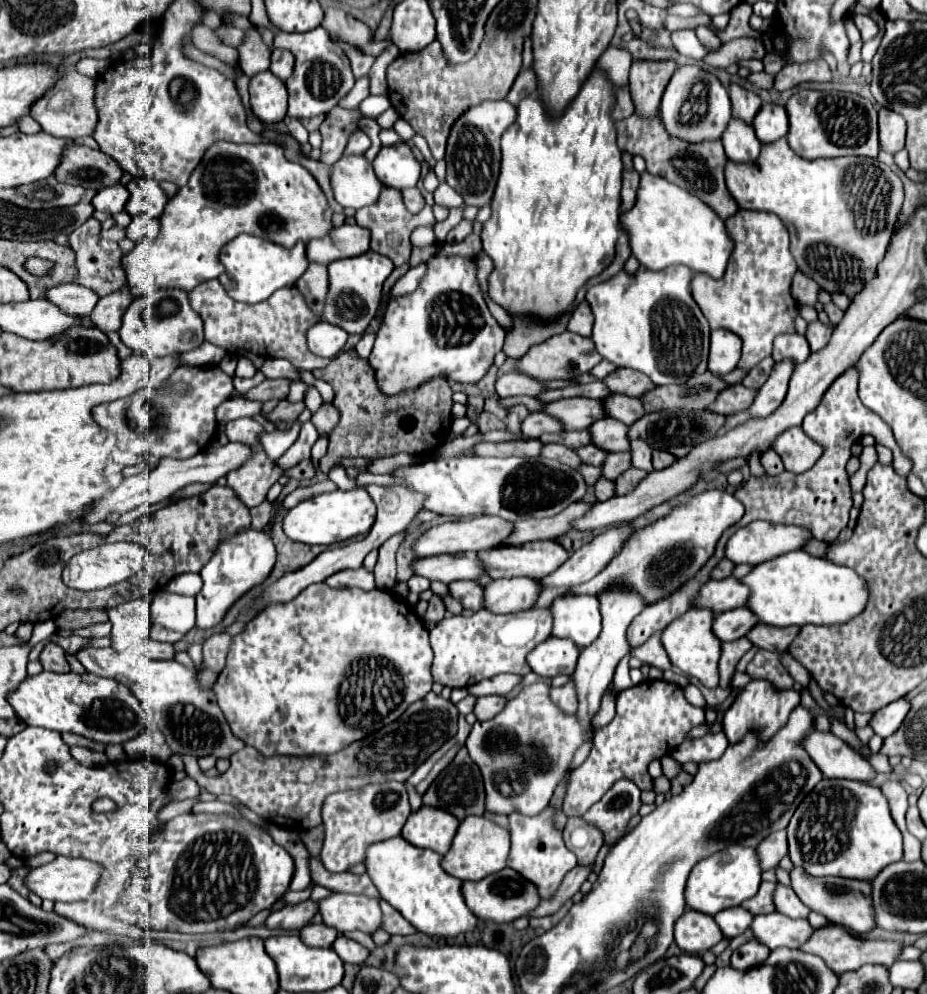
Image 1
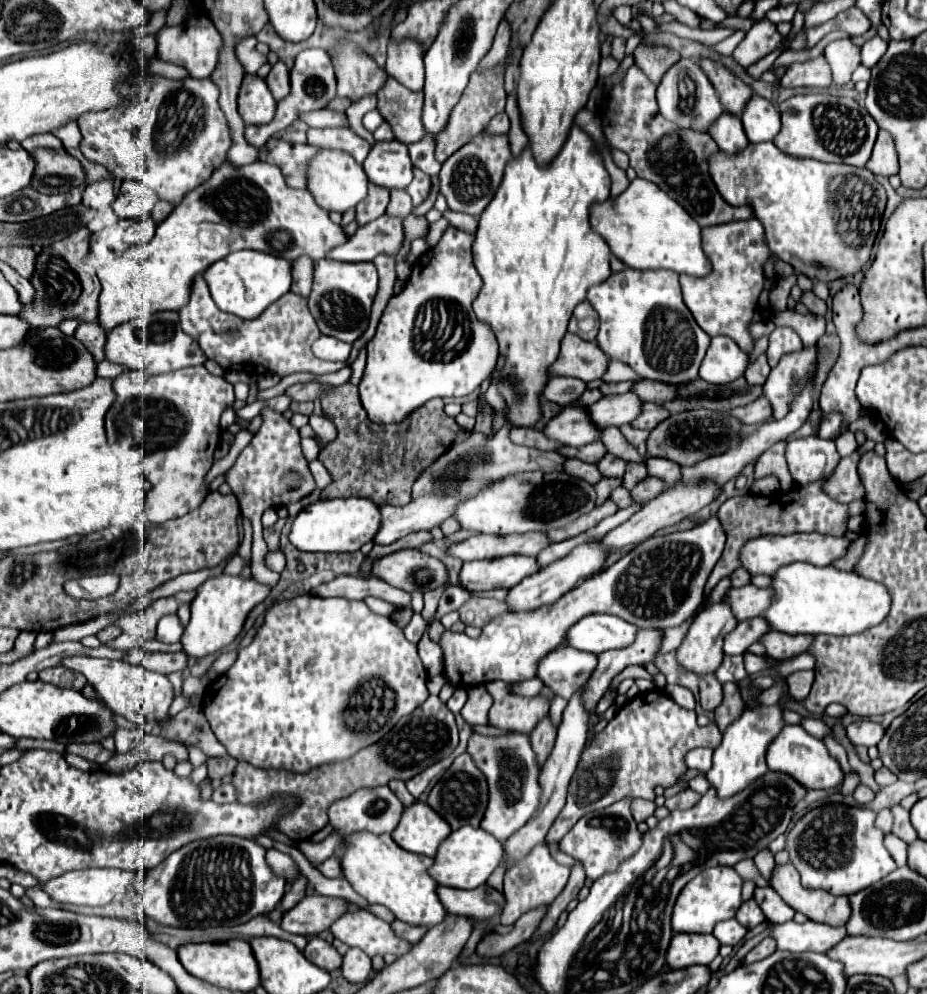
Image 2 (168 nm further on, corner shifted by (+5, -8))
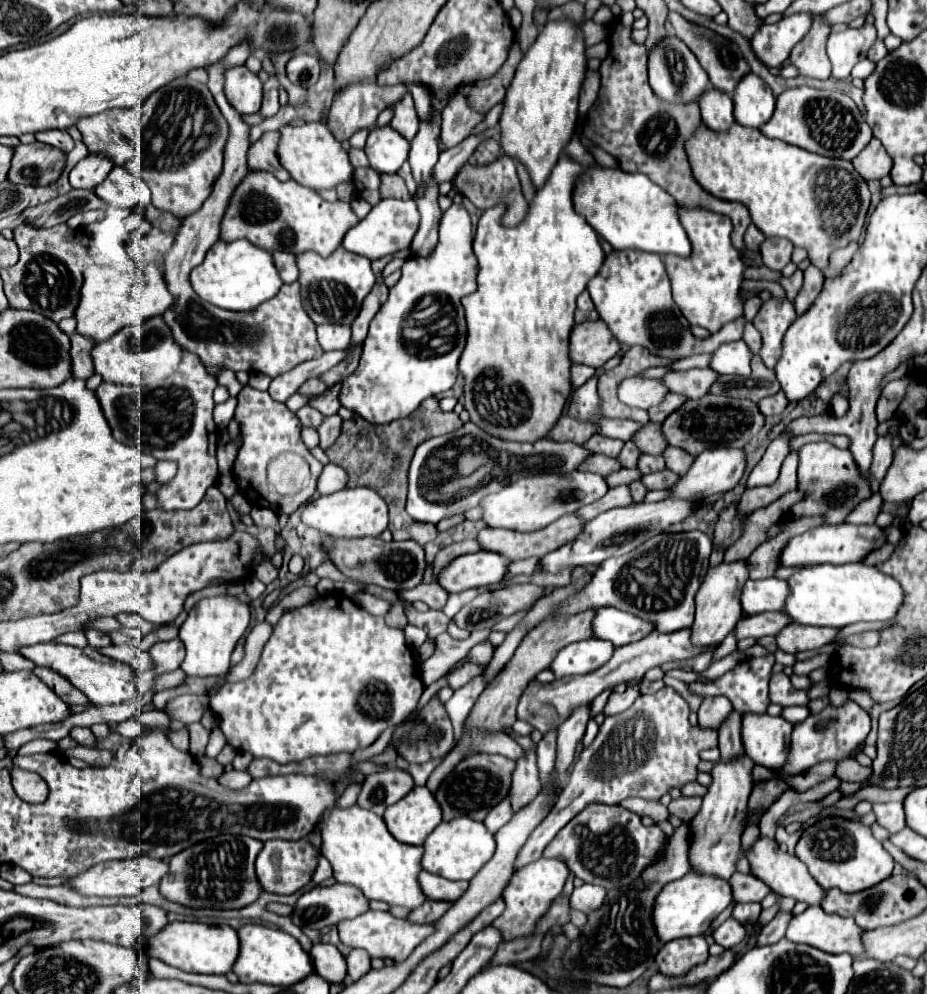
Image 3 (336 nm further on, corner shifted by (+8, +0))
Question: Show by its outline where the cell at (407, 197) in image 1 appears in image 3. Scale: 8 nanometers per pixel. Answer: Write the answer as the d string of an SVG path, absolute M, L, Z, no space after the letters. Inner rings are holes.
M383 173L381 175L381 199L387 199L387 197L395 197L395 199L411 199L407 187L405 187L405 181L397 175L397 173Z

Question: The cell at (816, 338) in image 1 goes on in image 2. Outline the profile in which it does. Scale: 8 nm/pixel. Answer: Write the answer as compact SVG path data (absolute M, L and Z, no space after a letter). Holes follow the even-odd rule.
M778 311L778 313L772 313L772 321L776 327L794 329L800 335L804 347L816 347L820 337L826 331L824 317L816 317L816 315L800 315L800 313L790 313L790 311Z

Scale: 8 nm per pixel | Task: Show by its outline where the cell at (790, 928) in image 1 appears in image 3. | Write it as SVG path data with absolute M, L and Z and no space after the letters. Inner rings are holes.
M807 907L787 927L787 939L793 943L807 943L825 953L849 953L855 959L865 953L863 933L851 917L829 915L819 907Z

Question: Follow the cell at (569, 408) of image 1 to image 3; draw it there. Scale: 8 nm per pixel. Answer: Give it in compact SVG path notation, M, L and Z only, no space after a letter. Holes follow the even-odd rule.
M643 375L629 377L619 385L619 399L629 407L649 409L663 403L663 397L669 393L663 379L647 379Z

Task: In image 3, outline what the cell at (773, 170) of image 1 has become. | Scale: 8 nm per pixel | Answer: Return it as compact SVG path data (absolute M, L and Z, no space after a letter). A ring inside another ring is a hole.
M739 123L731 125L727 133L715 133L707 129L707 125L699 125L693 137L687 139L687 157L691 161L691 173L695 173L695 181L707 189L713 197L725 201L739 201L747 205L749 215L757 229L763 231L765 237L785 237L795 247L803 247L809 253L809 261L819 269L827 267L829 255L835 251L835 237L823 229L823 221L819 221L819 201L815 201L815 177L827 169L827 165L835 165L835 159L821 157L801 147L789 145L779 139L765 137L759 129L747 129Z

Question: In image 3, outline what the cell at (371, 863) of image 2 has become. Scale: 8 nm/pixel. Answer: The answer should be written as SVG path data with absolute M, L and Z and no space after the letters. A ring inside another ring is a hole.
M351 805L347 809L333 807L323 815L319 831L321 853L331 863L333 877L339 883L355 885L367 899L385 901L389 905L403 905L409 909L423 905L425 895L417 883L423 847L399 843L387 831L383 817L371 813L369 809L359 809L359 805Z

